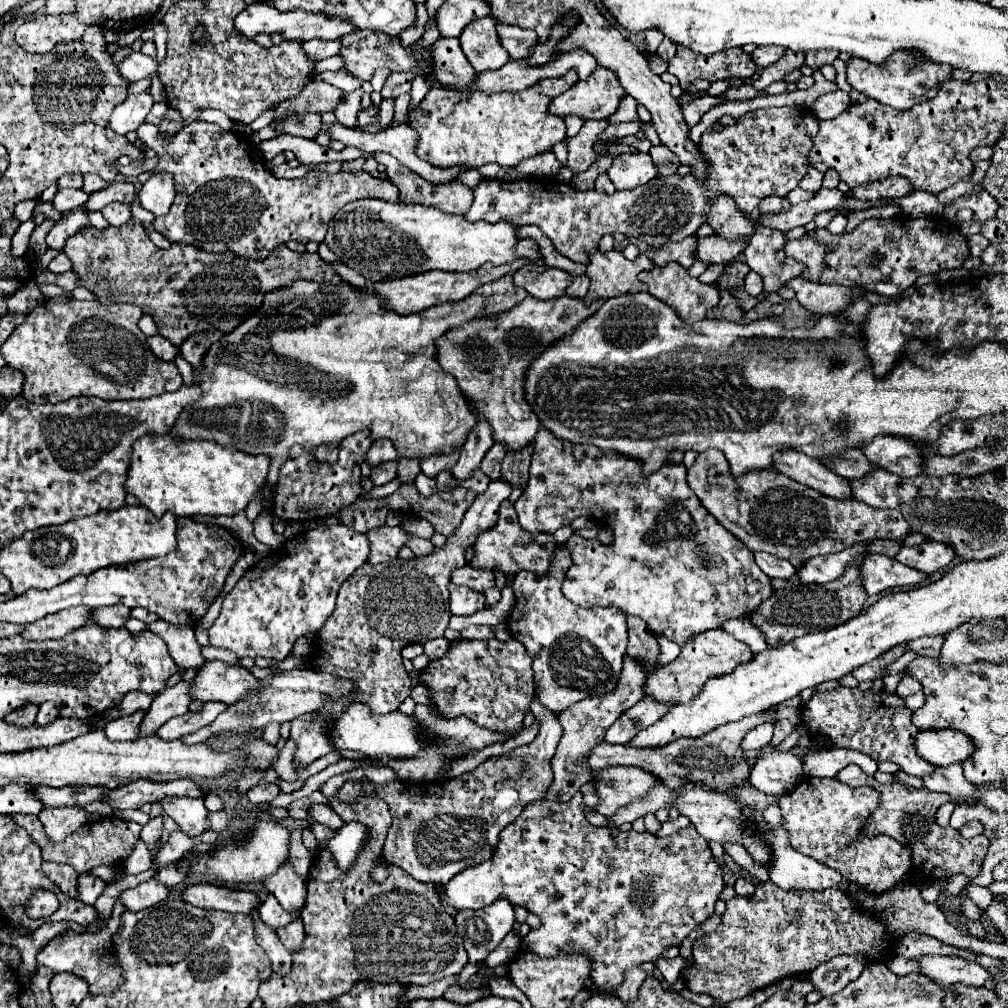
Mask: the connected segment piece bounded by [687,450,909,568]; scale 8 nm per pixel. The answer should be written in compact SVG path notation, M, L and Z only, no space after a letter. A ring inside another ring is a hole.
M717 450L699 454L687 472L687 480L701 504L749 550L775 554L789 560L795 568L801 568L801 564L819 554L841 552L861 540L889 538L903 542L909 534L909 524L901 512L871 508L859 500L843 502L829 498L773 468L733 476L729 462Z

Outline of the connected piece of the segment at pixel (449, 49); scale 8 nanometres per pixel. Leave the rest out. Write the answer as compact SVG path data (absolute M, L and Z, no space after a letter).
M439 38L433 44L435 78L449 88L469 88L473 84L473 66L465 60L457 38Z

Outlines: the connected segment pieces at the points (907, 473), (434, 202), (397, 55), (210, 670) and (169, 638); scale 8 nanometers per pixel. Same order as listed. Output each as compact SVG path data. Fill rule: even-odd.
M877 436L863 448L863 452L871 462L893 474L905 478L921 474L921 448L909 444L909 440L895 436Z
M377 152L373 155L379 164L386 166L387 178L401 192L401 202L435 206L449 214L465 214L469 210L469 204L473 200L471 188L459 182L431 184L415 172L409 172L409 168L399 164L390 154Z
M355 30L349 36L341 38L341 58L345 62L345 70L355 78L369 82L377 68L389 68L391 72L409 72L417 70L417 58L413 54L413 46L403 46L399 38L385 36L385 32L369 32L369 30Z
M211 660L197 674L191 694L195 700L217 700L233 706L237 700L243 700L245 696L249 696L249 692L255 692L259 688L261 680L255 678L247 668Z
M157 620L157 622L149 624L149 630L157 632L157 636L161 636L165 640L169 654L173 656L173 660L179 666L199 668L201 662L205 662L191 626L171 626L163 620Z

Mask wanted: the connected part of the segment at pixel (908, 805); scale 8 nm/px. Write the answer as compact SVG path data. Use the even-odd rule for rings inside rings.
M849 764L845 766L837 776L843 784L849 786L873 786L881 794L881 804L869 818L869 824L865 826L865 834L889 834L891 838L899 840L901 844L911 846L913 850L913 872L921 872L927 878L941 878L941 876L953 876L953 874L965 874L969 878L979 876L981 862L987 854L989 840L985 836L977 836L971 840L965 840L959 830L953 828L941 828L935 824L935 812L941 804L951 802L949 796L941 792L931 792L927 788L901 788L897 784L879 784L873 776L865 774L859 766Z

